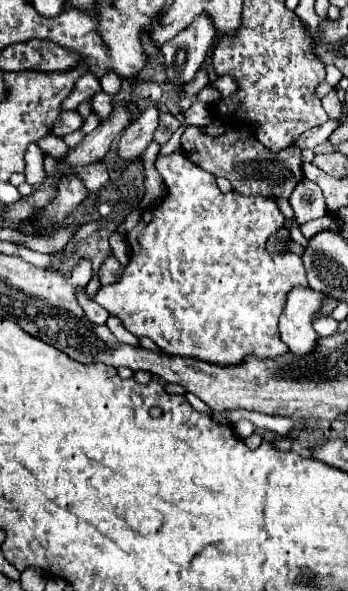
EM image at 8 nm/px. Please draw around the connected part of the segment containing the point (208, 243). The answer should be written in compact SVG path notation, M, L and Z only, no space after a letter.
M181 150L157 158L155 168L165 182L167 196L151 210L149 220L141 220L127 234L131 260L121 282L101 286L91 300L119 318L131 334L151 338L171 356L193 356L205 362L235 366L249 354L259 358L285 354L287 346L277 334L277 320L285 306L285 294L293 286L307 286L307 278L297 254L269 254L265 250L267 238L285 226L275 200L267 196L243 196L235 190L223 194L215 184L215 176L193 166Z

